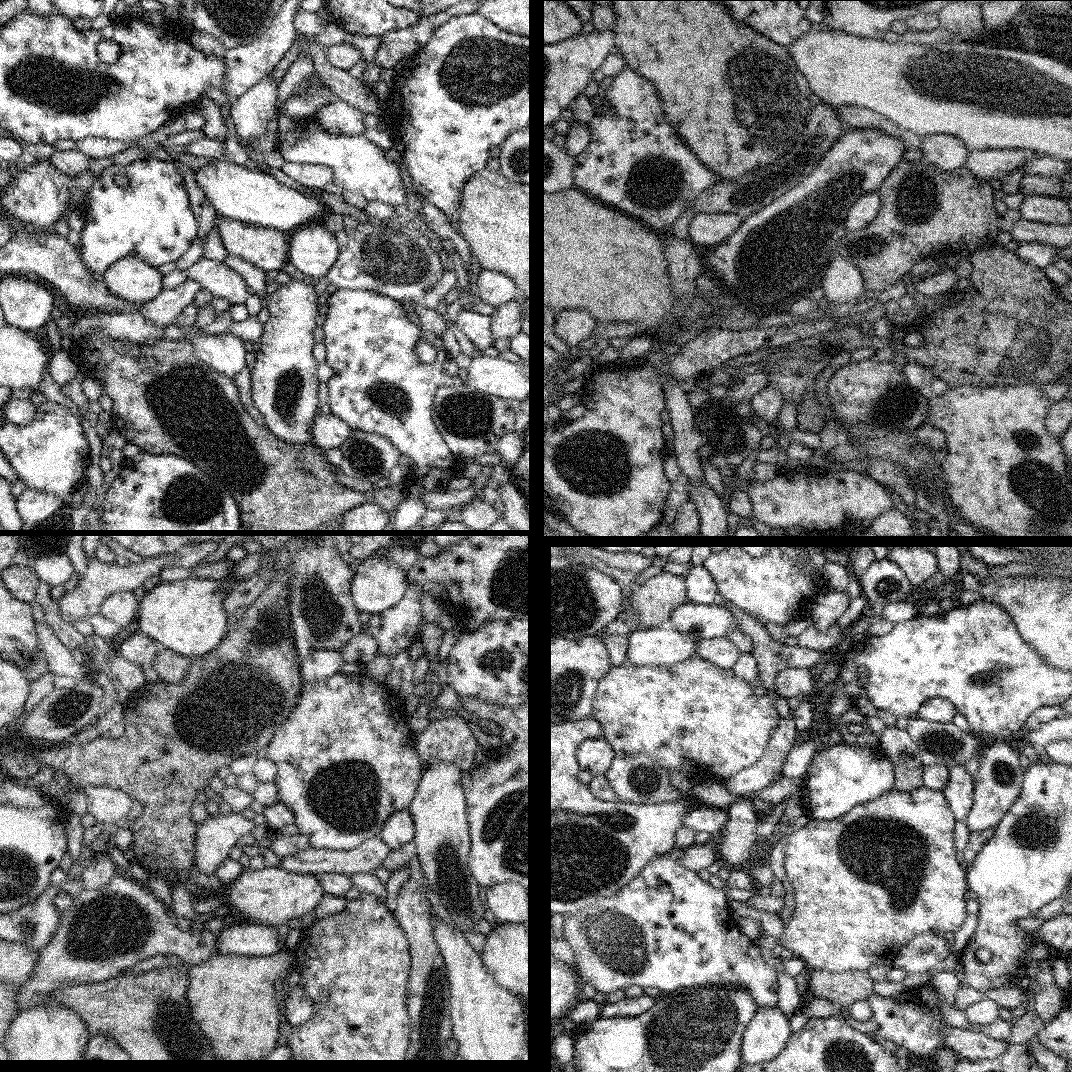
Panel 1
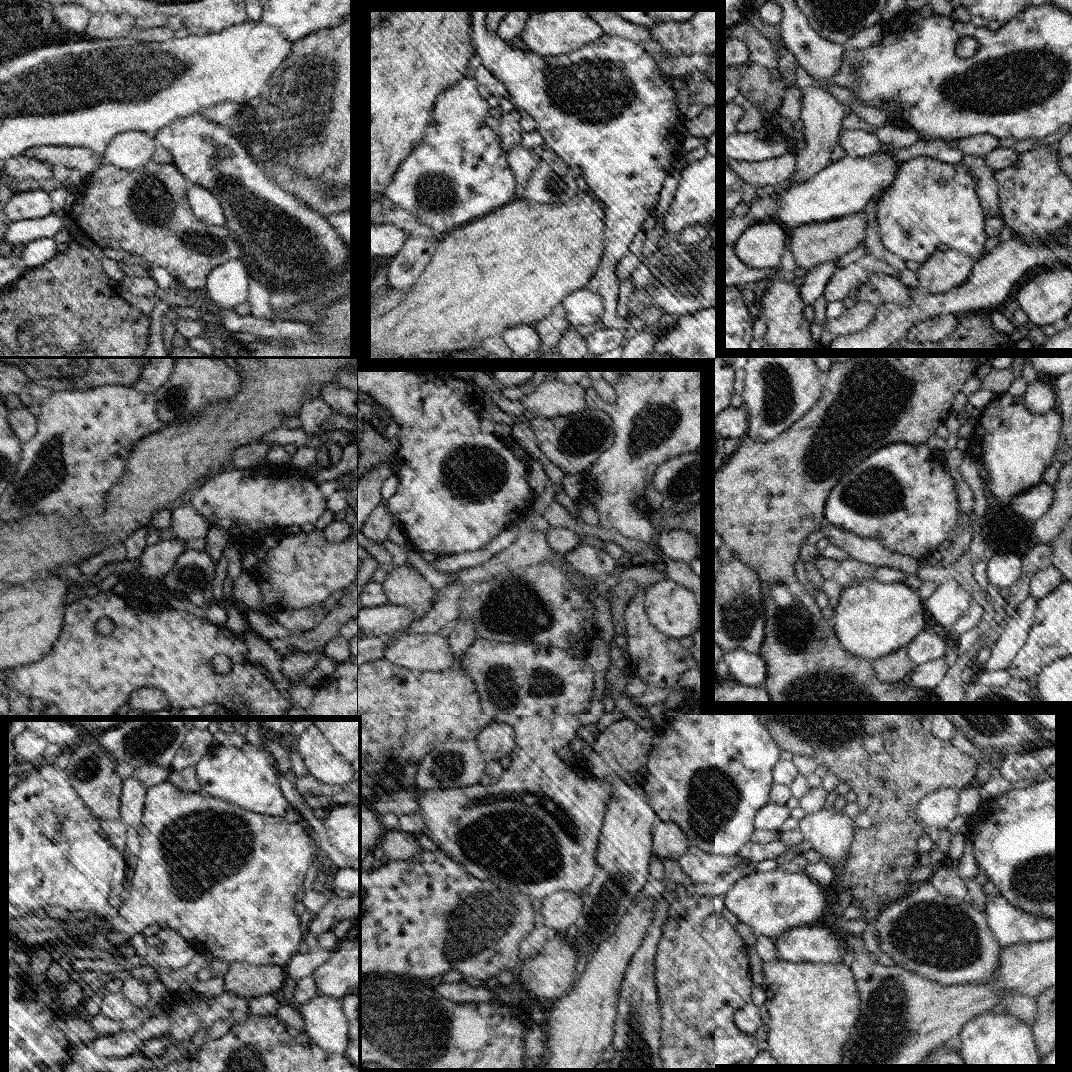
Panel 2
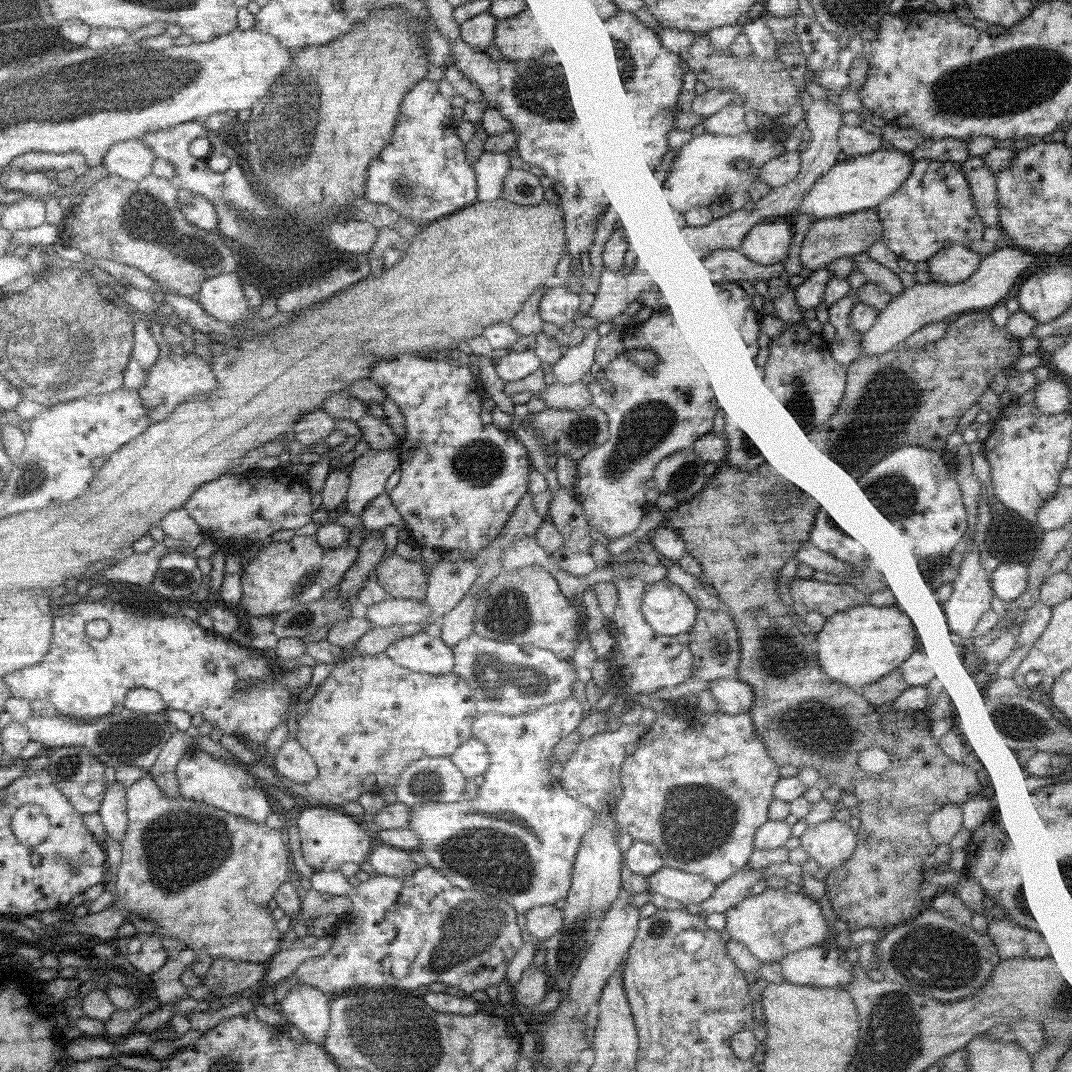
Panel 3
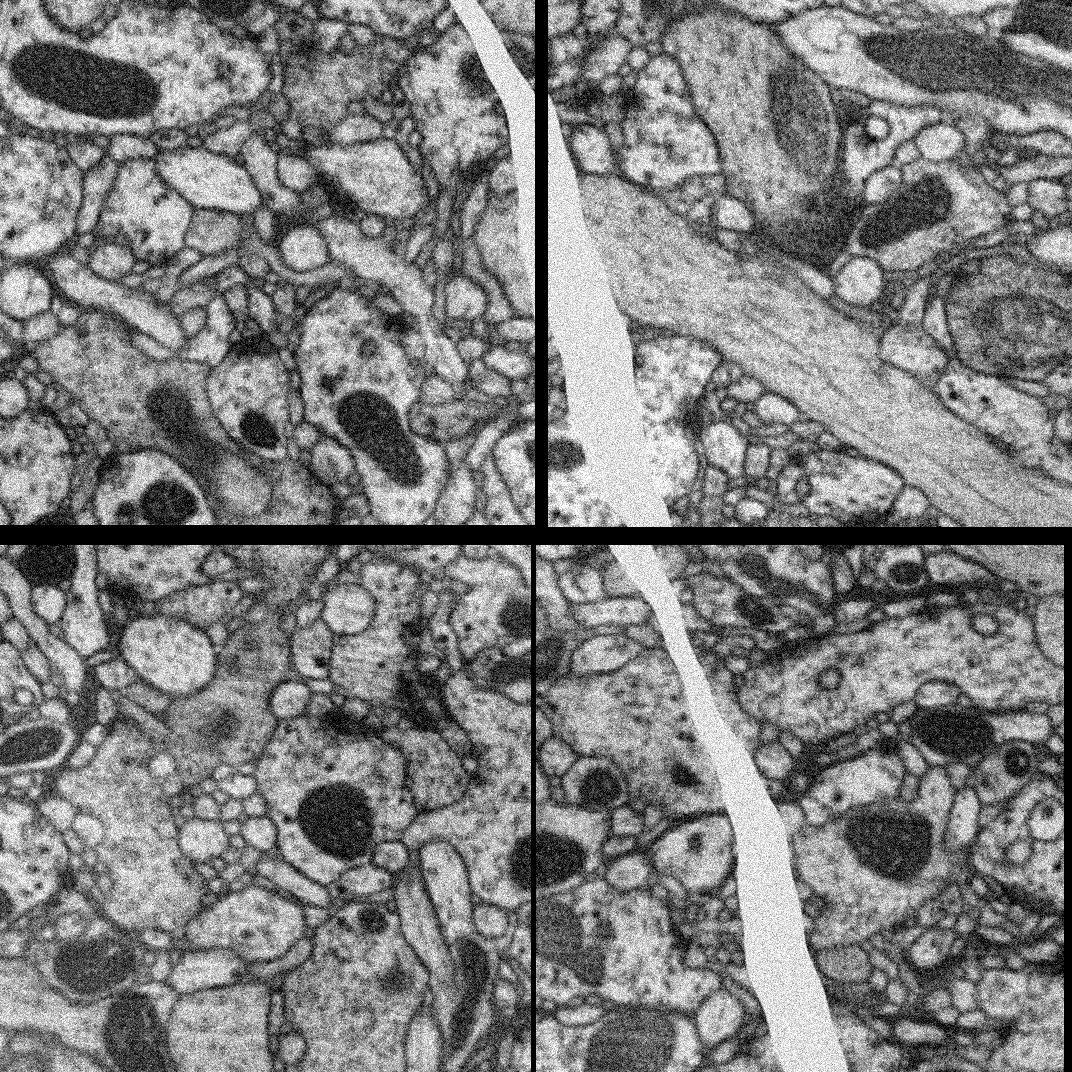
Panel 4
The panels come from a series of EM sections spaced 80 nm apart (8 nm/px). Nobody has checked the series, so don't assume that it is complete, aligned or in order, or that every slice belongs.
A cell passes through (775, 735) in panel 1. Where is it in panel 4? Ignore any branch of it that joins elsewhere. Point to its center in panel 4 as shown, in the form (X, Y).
(772, 761)

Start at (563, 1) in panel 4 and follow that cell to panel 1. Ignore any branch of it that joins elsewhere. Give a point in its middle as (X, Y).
(515, 8)

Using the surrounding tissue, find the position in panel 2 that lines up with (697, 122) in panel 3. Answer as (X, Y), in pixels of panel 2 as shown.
(690, 146)

